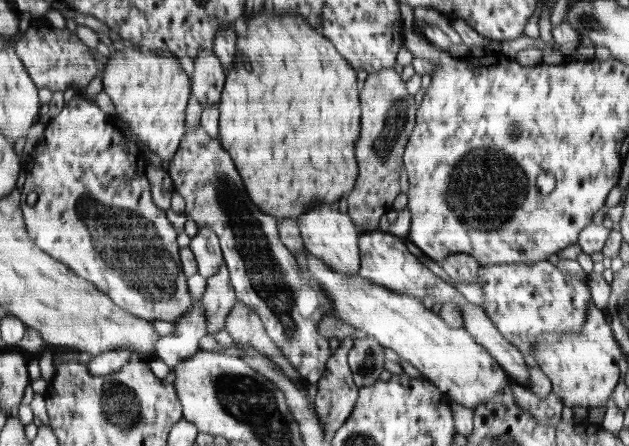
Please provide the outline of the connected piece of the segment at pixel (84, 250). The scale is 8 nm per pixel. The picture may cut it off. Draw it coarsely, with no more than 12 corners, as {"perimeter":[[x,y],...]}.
{"perimeter":[[75,96],[26,158],[41,250],[136,316],[197,301],[145,161]]}

